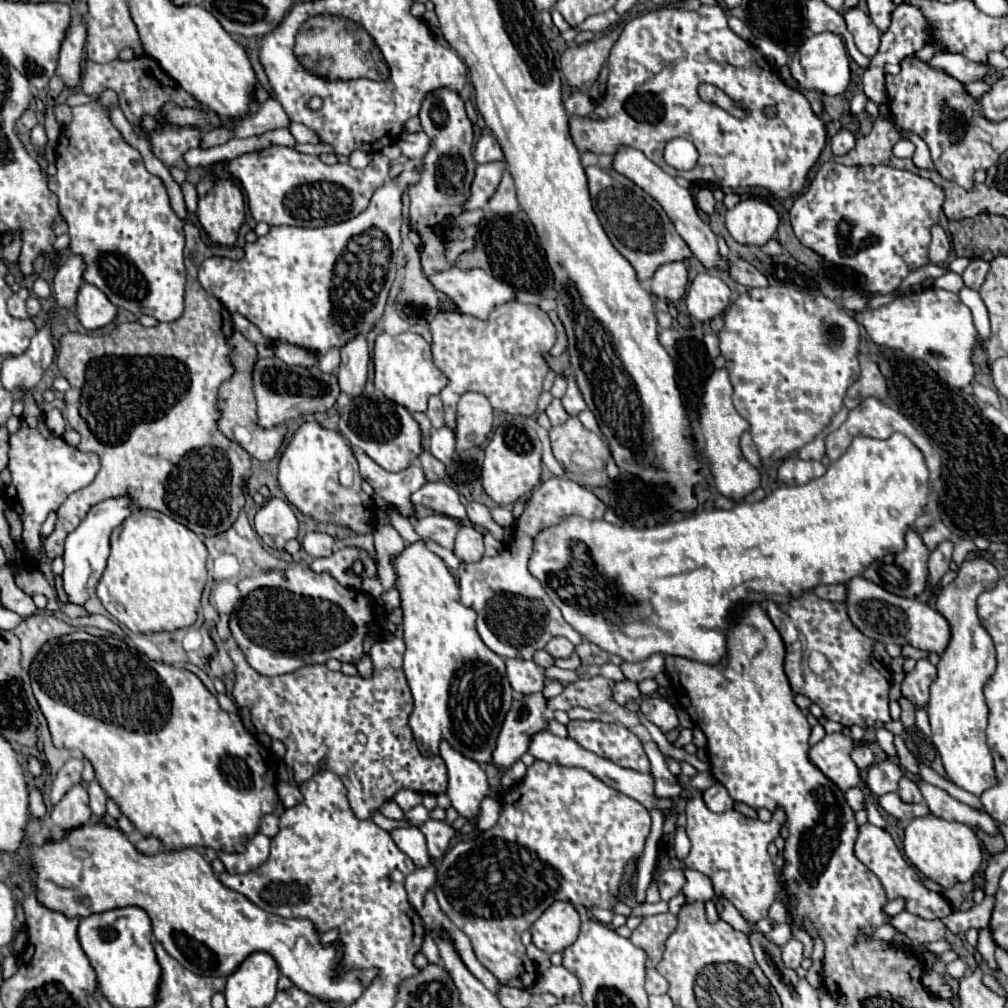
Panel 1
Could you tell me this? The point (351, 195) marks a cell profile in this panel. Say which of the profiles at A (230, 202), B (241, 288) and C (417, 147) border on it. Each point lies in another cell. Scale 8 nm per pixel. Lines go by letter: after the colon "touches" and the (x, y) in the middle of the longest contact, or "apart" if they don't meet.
A: touches (237, 182)
B: touches (336, 222)
C: touches (399, 148)

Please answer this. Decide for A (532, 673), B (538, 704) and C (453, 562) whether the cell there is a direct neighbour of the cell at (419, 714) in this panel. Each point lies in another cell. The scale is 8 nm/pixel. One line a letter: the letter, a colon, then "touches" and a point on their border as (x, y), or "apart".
A: touches (507, 675)
B: touches (501, 727)
C: touches (439, 556)

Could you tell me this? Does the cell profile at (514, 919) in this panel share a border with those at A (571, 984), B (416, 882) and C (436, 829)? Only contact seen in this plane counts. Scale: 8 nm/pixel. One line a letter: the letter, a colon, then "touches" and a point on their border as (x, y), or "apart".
A: touches (534, 982)
B: touches (436, 876)
C: touches (446, 851)

